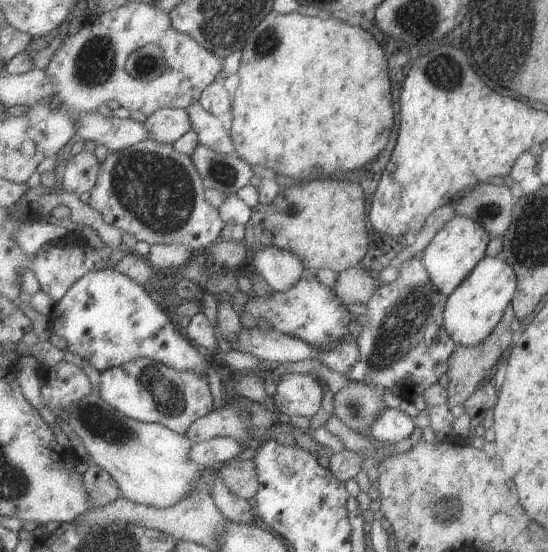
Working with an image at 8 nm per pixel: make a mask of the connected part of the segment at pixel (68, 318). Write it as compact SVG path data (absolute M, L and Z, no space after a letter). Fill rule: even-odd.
M112 268L90 271L70 287L70 291L54 305L54 311L50 313L45 325L45 340L65 340L68 343L67 350L76 354L78 358L88 360L101 372L124 365L127 361L139 357L149 357L178 371L196 371L206 377L210 373L210 362L215 358L202 355L193 341L182 329L172 323L172 319L154 300L153 292L128 275Z

